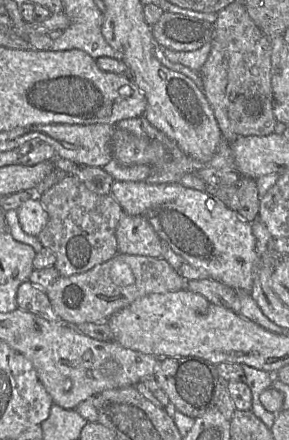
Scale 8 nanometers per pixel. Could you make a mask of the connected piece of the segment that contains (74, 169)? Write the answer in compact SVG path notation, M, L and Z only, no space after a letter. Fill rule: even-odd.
M55 158L54 165L57 170L78 178L88 190L95 194L109 195L111 193L111 187L115 180L102 167L78 164L64 158Z

